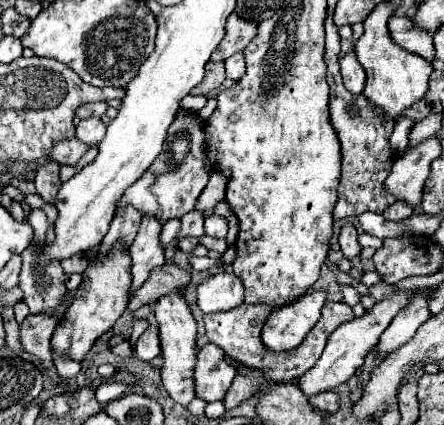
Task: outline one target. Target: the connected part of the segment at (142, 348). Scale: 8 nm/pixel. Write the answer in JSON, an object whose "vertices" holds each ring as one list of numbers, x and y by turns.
{"vertices":[[151,325,135,343,135,355,141,361,151,361,161,353,159,349,159,337,157,337,157,327]]}

